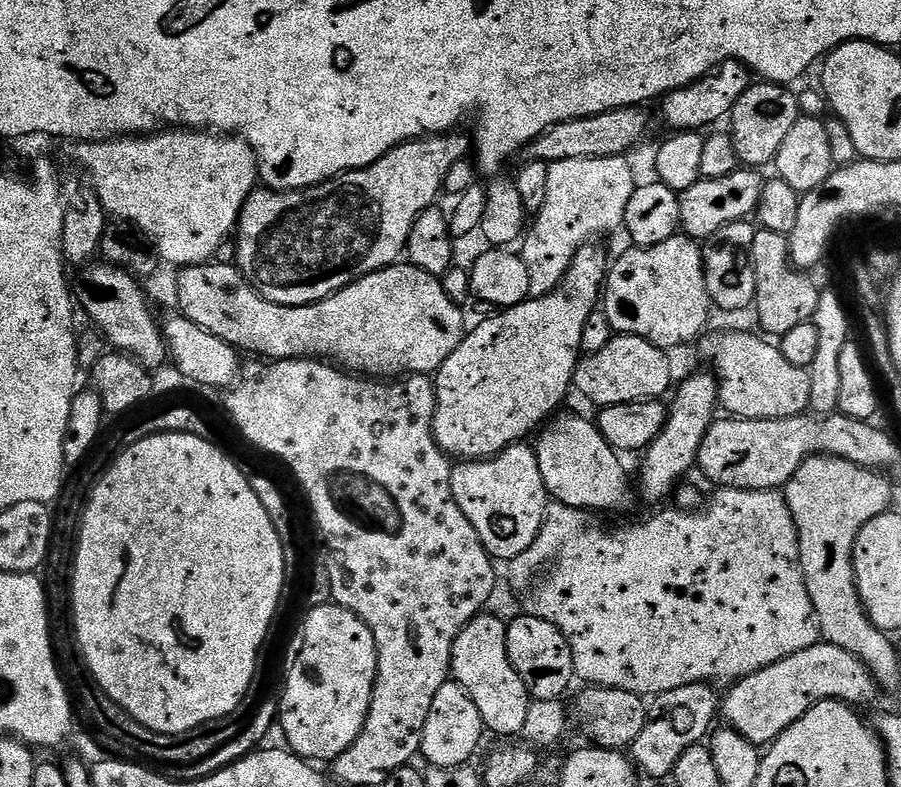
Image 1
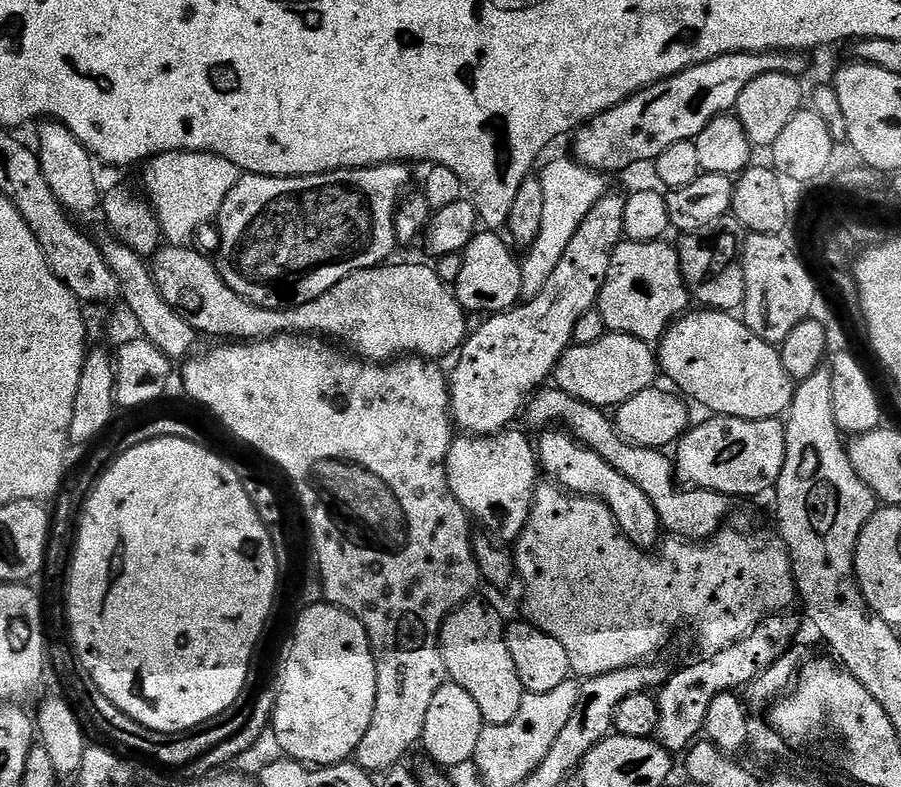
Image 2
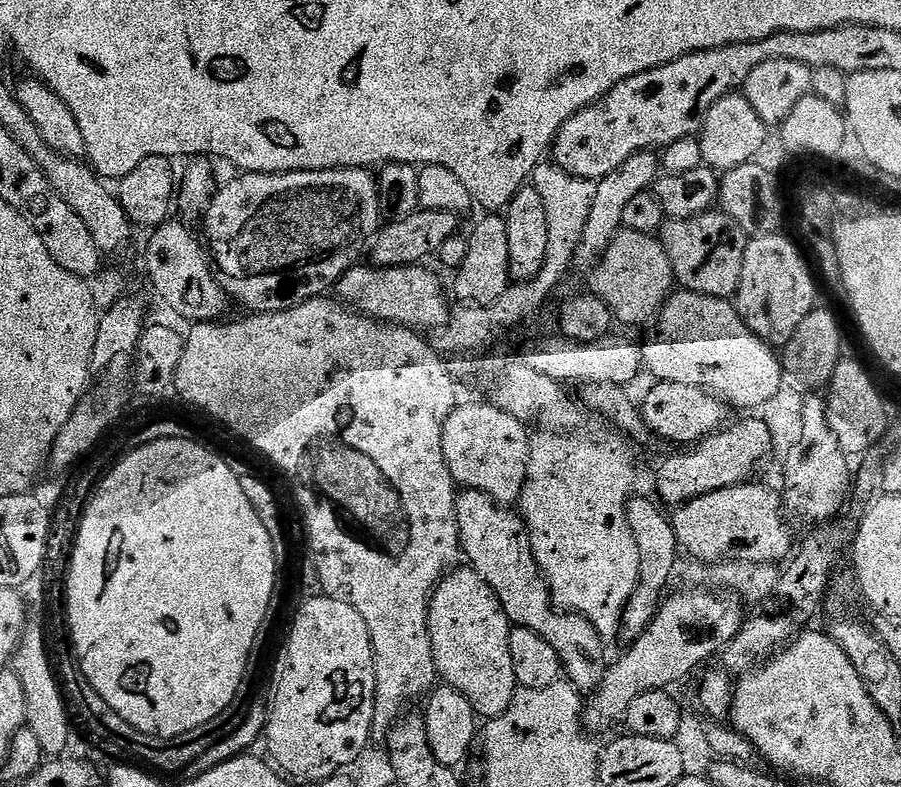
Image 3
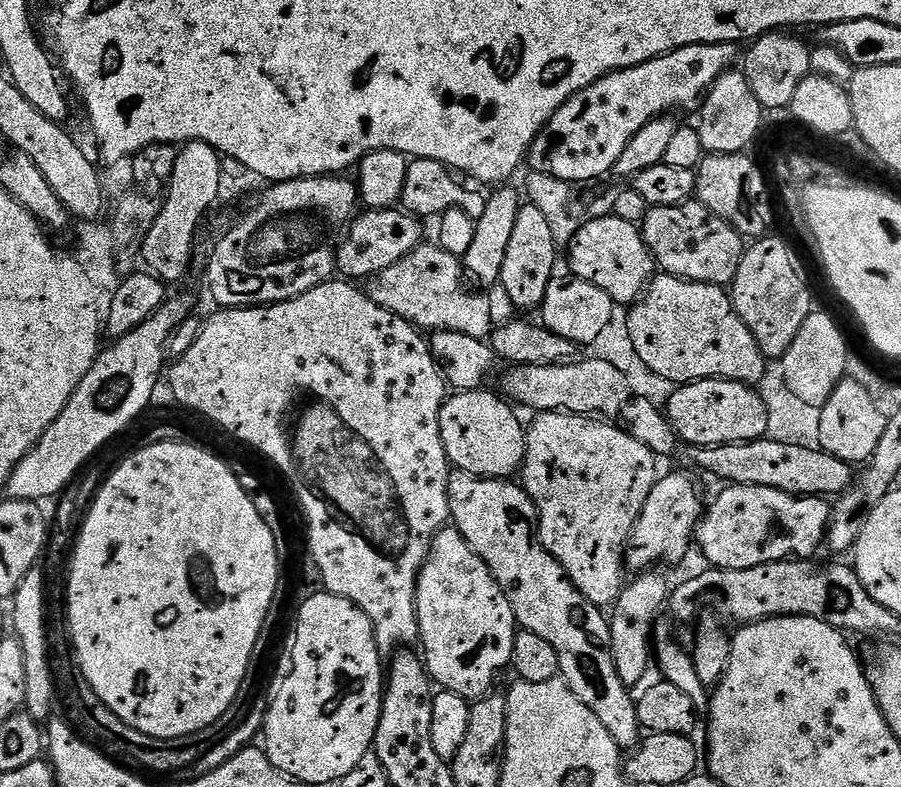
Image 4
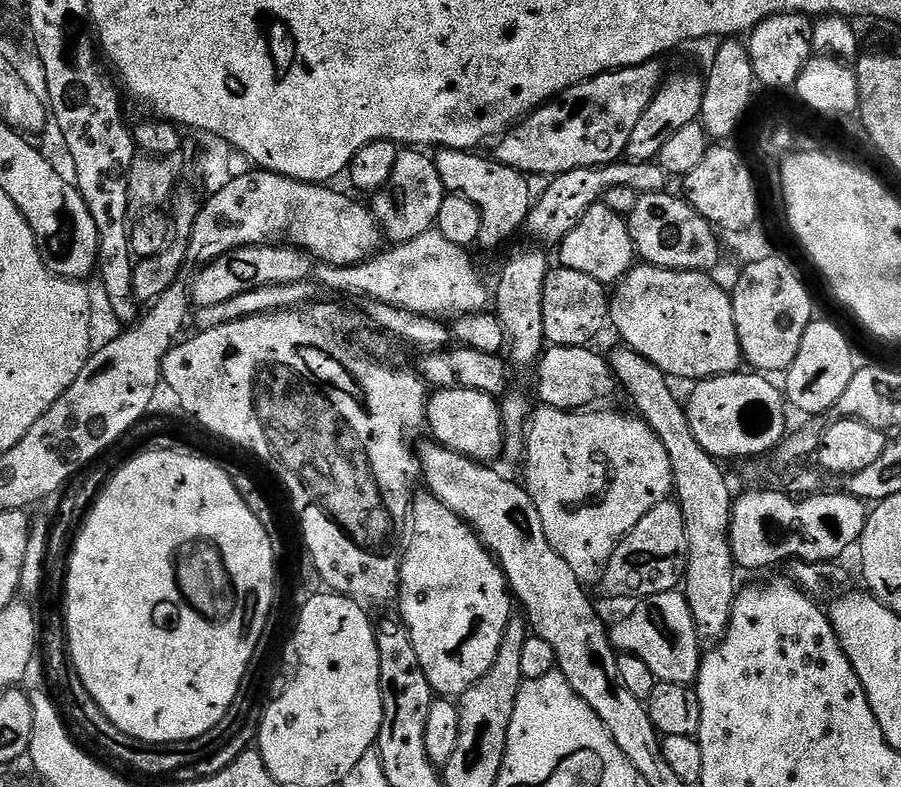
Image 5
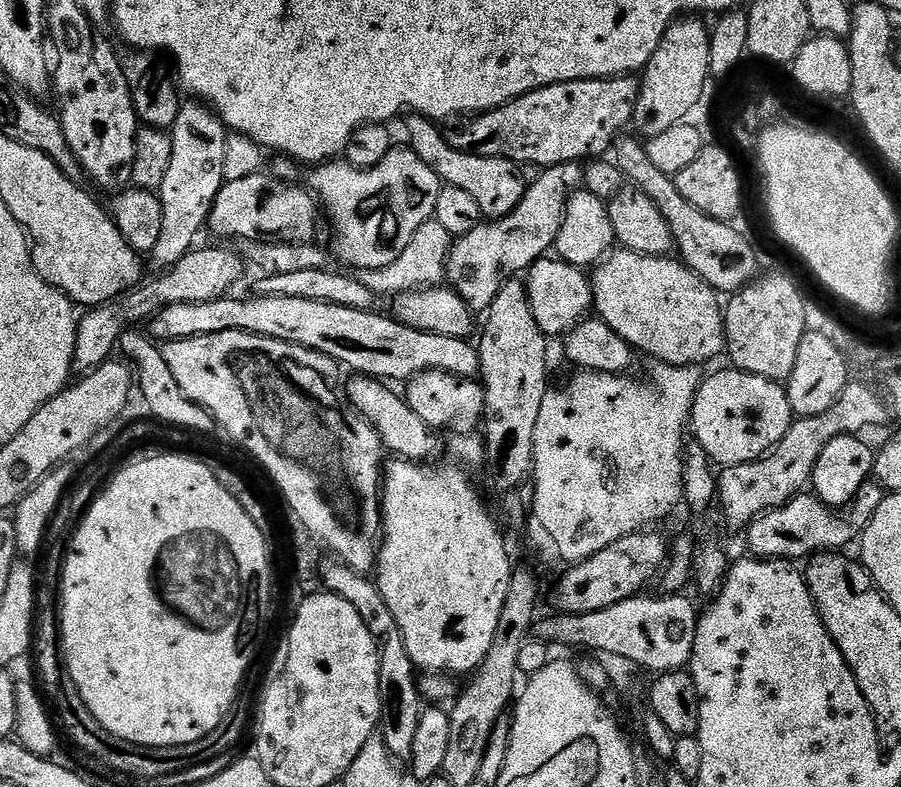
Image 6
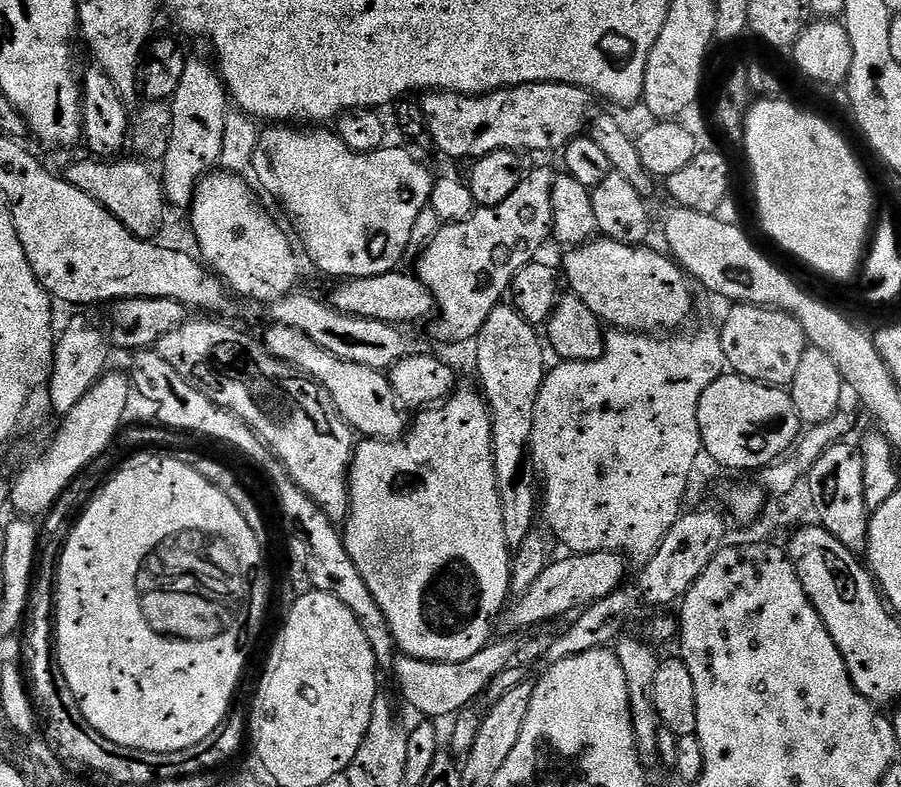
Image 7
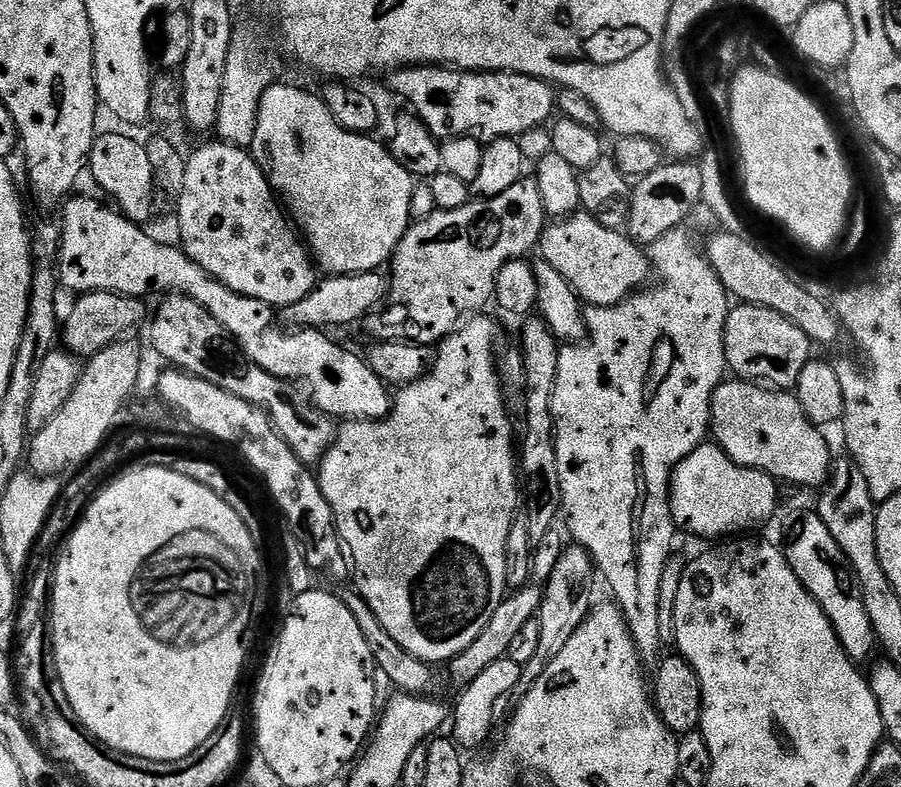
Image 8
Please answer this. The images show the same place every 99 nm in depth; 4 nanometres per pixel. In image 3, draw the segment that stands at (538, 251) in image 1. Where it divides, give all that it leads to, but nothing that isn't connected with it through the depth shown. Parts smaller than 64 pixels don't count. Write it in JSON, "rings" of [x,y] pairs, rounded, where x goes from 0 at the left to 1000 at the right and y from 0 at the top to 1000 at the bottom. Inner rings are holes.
{"rings":[[[616,206],[596,208],[588,225],[588,234],[597,241],[597,248],[606,262],[606,287],[610,296],[610,305],[606,311],[606,333],[602,333],[602,343],[597,343],[597,348],[589,356],[569,360],[559,370],[557,379],[553,379],[549,386],[545,388],[546,410],[552,418],[568,417],[572,412],[588,405],[625,356],[630,339],[636,339],[639,314],[644,311],[646,292],[650,287],[650,277],[655,274],[655,262],[659,257],[661,230],[633,221],[620,213]]]}

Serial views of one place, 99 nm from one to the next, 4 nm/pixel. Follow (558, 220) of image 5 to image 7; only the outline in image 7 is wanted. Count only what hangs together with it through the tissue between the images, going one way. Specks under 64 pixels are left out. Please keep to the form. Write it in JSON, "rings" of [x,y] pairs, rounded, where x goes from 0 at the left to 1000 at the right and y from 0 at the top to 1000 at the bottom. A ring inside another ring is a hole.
{"rings":[[[608,213],[593,215],[550,266],[529,263],[521,280],[493,285],[474,307],[466,325],[464,349],[479,370],[484,391],[493,395],[478,408],[479,427],[486,436],[527,433],[535,414],[539,414],[539,404],[565,375],[575,343],[598,327],[595,324],[599,314],[613,300],[613,243],[617,225],[618,220]]]}

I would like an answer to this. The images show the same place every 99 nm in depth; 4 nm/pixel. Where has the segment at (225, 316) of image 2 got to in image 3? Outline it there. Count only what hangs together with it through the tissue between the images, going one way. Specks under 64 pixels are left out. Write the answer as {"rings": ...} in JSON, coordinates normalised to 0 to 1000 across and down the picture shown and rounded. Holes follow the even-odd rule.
{"rings":[[[195,277],[179,285],[168,296],[160,335],[164,339],[164,356],[169,366],[208,409],[240,409],[255,388],[255,379],[244,365],[241,347],[233,334],[228,311]],[[222,309],[222,310],[221,310]],[[452,335],[448,341],[438,342],[435,357],[430,361],[426,355],[433,351],[432,342],[418,341],[416,338],[396,338],[390,341],[386,347],[373,361],[371,371],[381,385],[390,389],[394,395],[412,402],[414,407],[425,407],[432,412],[447,412],[451,417],[458,419],[472,419],[471,417],[486,417],[488,419],[498,410],[497,381],[493,377],[493,366],[488,356],[475,342],[475,338],[465,335]]]}

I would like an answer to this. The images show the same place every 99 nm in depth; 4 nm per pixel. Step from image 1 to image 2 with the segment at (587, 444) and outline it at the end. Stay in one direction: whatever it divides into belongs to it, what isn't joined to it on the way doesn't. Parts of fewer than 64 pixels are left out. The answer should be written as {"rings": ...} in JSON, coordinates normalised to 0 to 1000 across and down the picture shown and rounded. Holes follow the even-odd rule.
{"rings":[[[605,545],[595,564],[596,581],[603,598],[622,618],[638,629],[660,630],[669,635],[680,653],[693,679],[714,696],[727,695],[735,681],[733,654],[726,640],[710,618],[704,615],[688,598],[668,582],[657,569],[639,558],[629,545]],[[734,676],[734,679],[733,679]]]}

